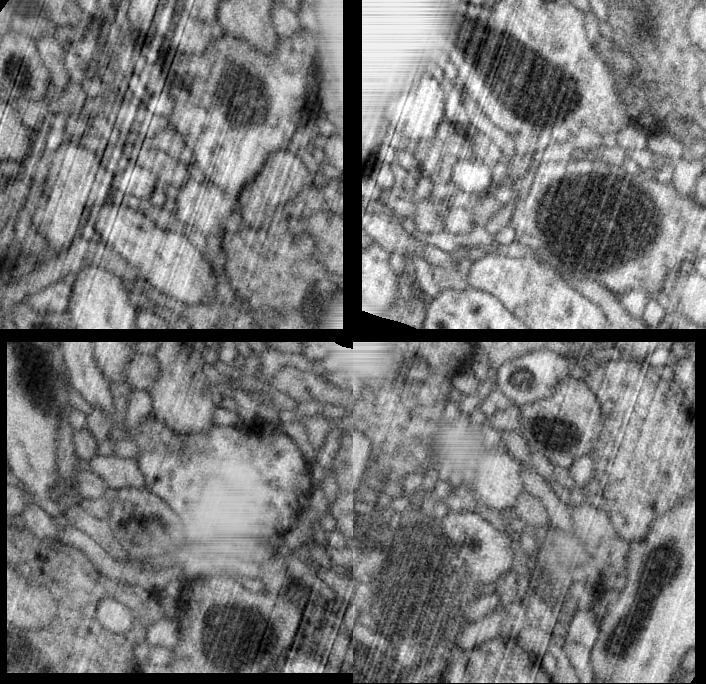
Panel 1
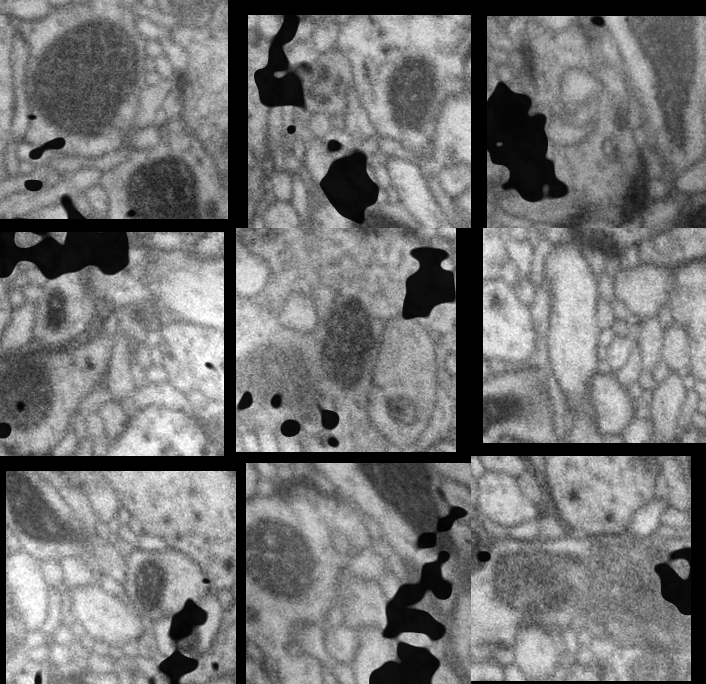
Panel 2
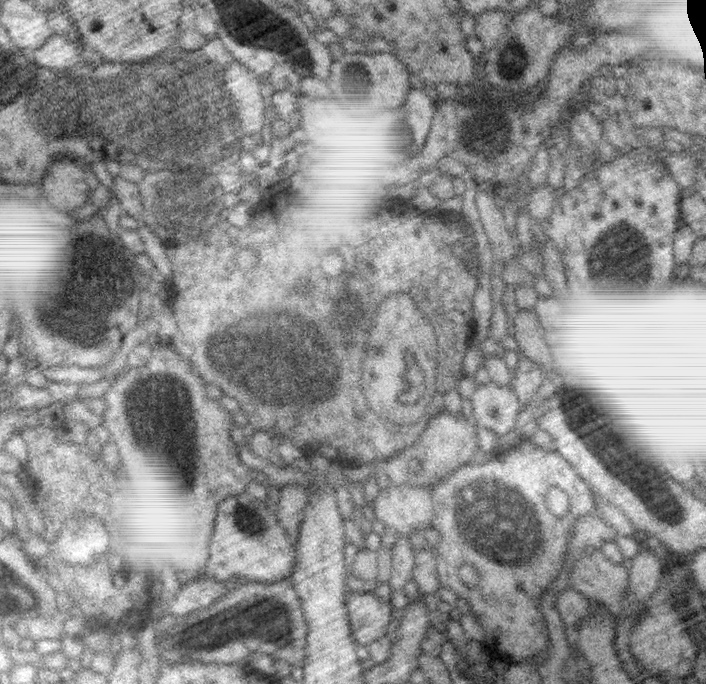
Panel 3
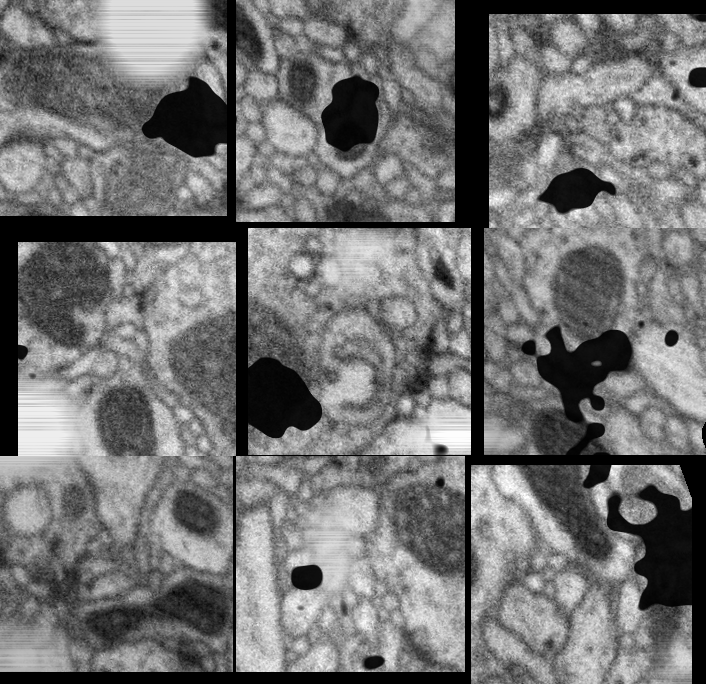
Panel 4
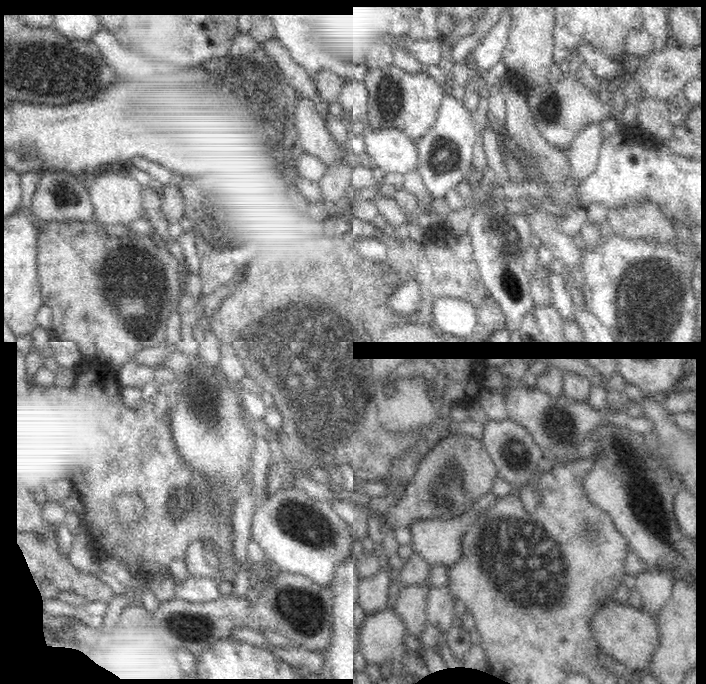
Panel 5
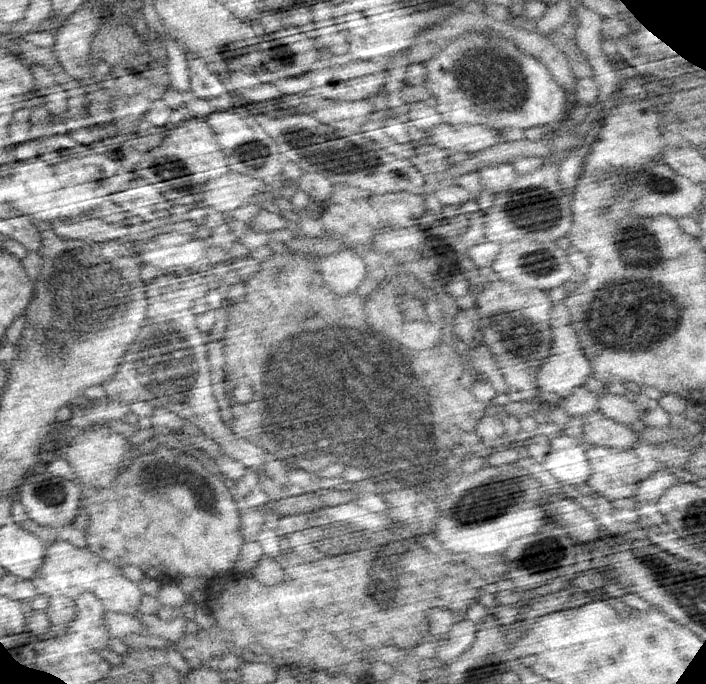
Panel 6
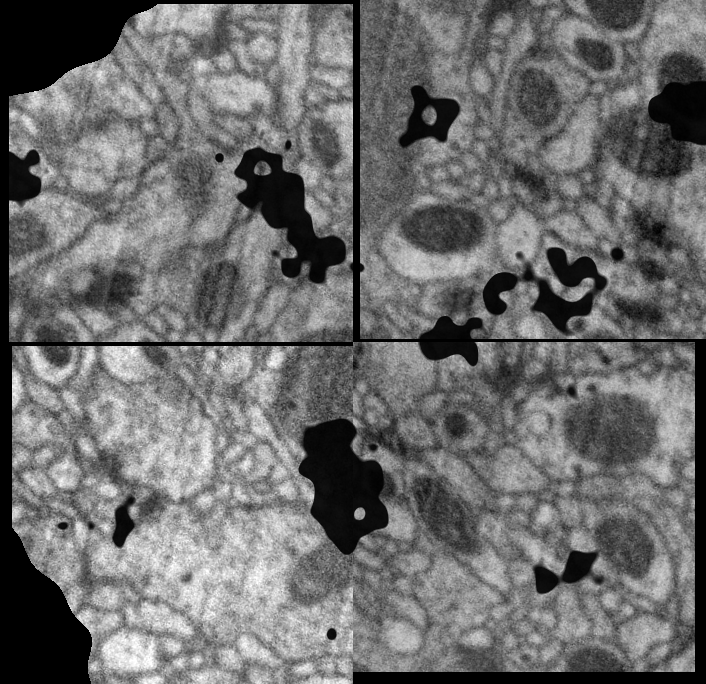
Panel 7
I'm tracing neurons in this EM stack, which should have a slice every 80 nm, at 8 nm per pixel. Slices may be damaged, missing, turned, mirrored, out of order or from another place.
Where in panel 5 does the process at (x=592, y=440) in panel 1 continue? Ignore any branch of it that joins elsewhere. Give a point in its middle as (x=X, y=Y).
(x=410, y=102)

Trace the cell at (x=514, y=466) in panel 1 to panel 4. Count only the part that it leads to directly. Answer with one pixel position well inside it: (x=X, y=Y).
(x=291, y=133)

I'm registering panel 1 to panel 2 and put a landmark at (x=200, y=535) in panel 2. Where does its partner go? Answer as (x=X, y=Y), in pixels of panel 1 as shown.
(x=618, y=419)

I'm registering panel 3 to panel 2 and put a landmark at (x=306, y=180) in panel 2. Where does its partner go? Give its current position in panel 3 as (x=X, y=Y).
(x=517, y=360)

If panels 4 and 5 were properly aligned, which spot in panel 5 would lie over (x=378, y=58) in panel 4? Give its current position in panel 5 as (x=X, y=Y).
(x=470, y=70)

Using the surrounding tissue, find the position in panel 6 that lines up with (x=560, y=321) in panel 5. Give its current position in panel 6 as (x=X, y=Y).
(x=455, y=157)

